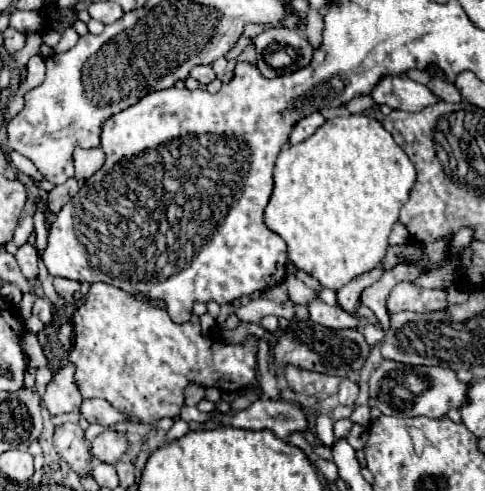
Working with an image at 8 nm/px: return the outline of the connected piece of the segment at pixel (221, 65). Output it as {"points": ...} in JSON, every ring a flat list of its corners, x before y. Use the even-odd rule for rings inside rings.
{"points":[[226,57,216,59,216,61,212,63,212,67,214,67,214,71,216,71,216,77,218,77,222,83,228,83,228,81,232,79,232,75,234,75,234,61,230,61,230,59,226,59]]}

